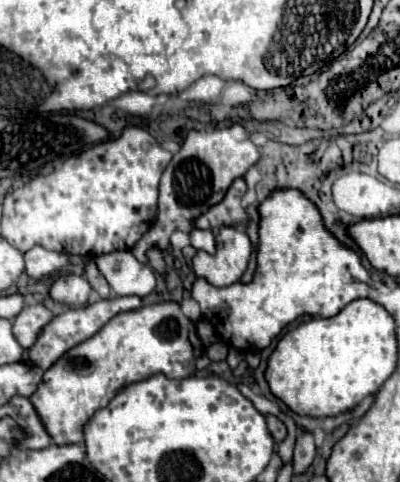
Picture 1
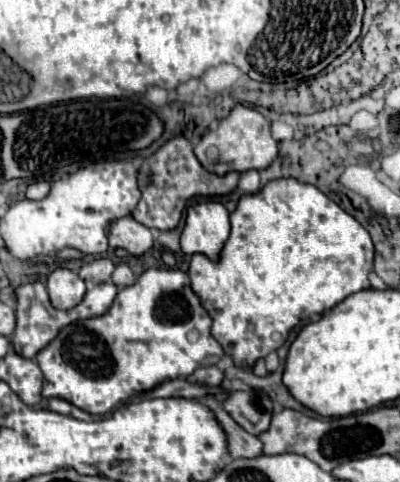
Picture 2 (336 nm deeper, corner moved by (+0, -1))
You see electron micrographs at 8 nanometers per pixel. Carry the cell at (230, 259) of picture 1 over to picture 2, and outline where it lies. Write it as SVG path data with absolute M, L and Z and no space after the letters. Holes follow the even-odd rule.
M202 201L188 207L186 225L180 237L180 247L186 255L204 253L218 259L222 245L230 233L228 211L220 201Z

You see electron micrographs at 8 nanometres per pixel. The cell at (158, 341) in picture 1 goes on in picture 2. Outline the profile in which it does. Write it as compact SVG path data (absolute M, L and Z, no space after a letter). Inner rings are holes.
M146 269L128 287L122 287L114 305L98 317L66 325L42 351L36 353L36 363L44 373L44 397L60 397L72 405L102 415L112 411L120 401L150 391L166 379L192 375L198 367L216 365L224 351L210 333L212 319L202 307L198 295L190 287L190 279L182 269Z

